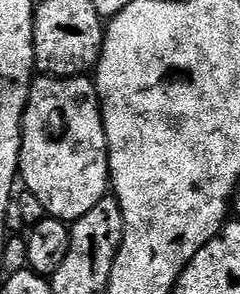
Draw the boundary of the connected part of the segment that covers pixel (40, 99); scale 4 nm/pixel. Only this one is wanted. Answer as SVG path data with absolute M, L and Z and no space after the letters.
M37 77L34 78L33 87L29 91L29 104L25 107L25 116L21 122L21 165L19 168L19 179L23 184L24 190L35 197L39 197L39 202L43 205L46 216L51 219L60 219L62 223L70 225L77 222L79 217L91 213L99 201L106 198L107 192L111 187L109 178L109 142L105 136L105 126L101 116L101 98L97 96L97 85L92 78L74 77L71 79L58 79L56 77Z

